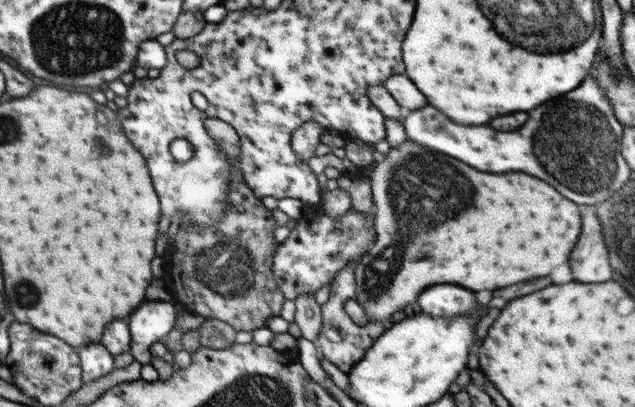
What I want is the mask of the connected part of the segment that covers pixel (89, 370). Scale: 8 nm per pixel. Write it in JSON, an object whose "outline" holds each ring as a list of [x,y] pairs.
{"outline":[[[99,343],[77,350],[82,369],[82,383],[87,384],[110,374],[117,366],[115,358]]]}

